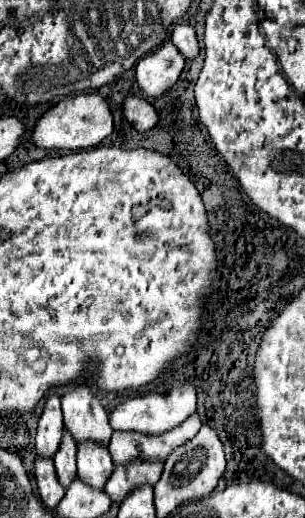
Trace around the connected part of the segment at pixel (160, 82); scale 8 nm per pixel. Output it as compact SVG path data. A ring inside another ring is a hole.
M172 42L162 44L162 48L136 64L136 82L150 100L162 98L178 82L184 64L184 58Z

